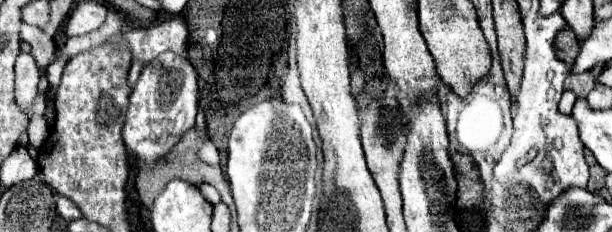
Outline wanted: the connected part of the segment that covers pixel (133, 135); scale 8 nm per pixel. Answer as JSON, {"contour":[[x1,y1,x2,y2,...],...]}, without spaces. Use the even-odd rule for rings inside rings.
{"contour":[[172,51,162,53,142,69,130,93,130,103,122,129,126,149,138,155,140,165,144,163,152,165,152,161,156,163,178,143,178,139,186,131,194,127,196,111,198,111,198,75,194,67,188,63,186,57,180,57]]}

